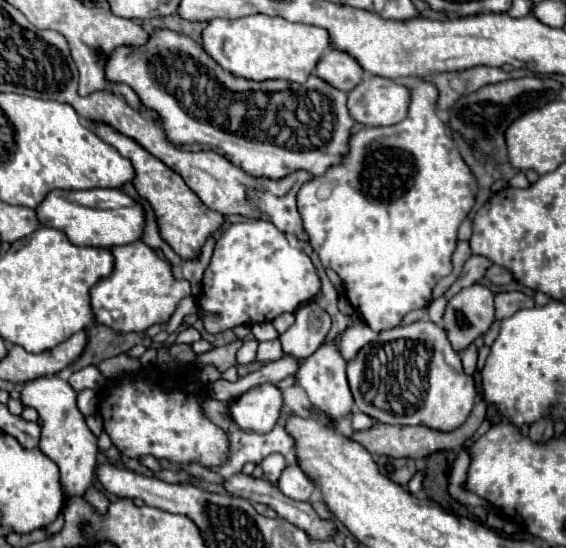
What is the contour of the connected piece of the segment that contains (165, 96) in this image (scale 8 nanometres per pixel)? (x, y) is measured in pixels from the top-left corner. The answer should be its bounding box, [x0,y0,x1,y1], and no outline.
[105,29,353,181]

